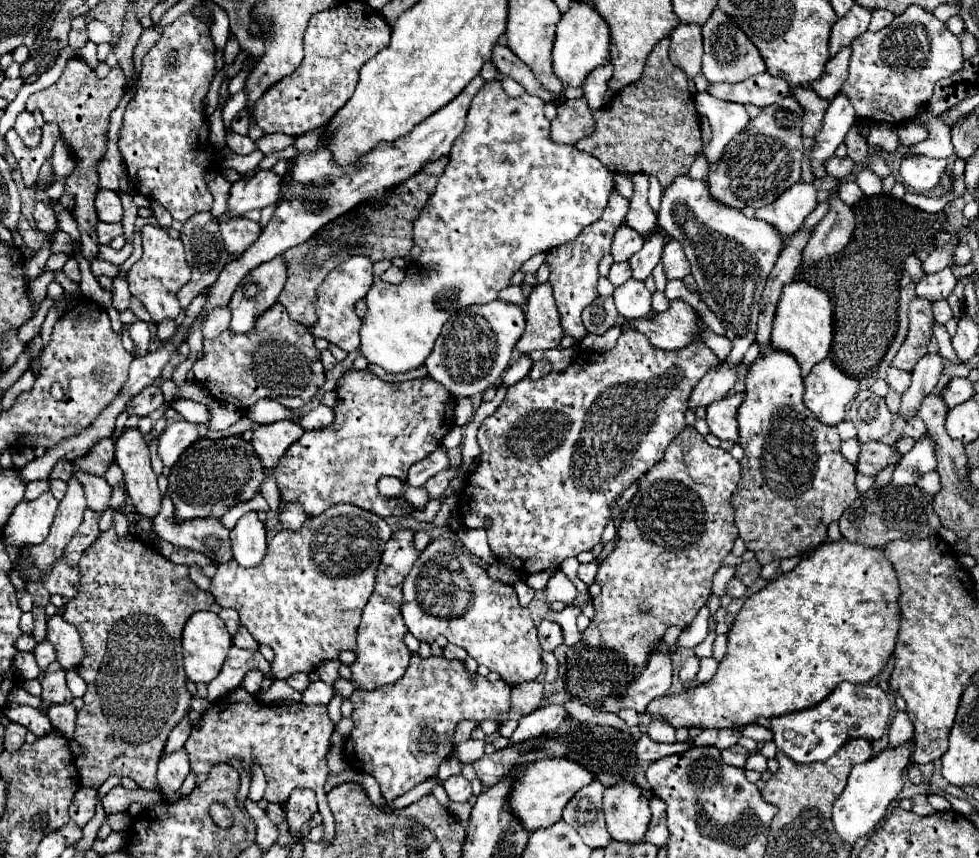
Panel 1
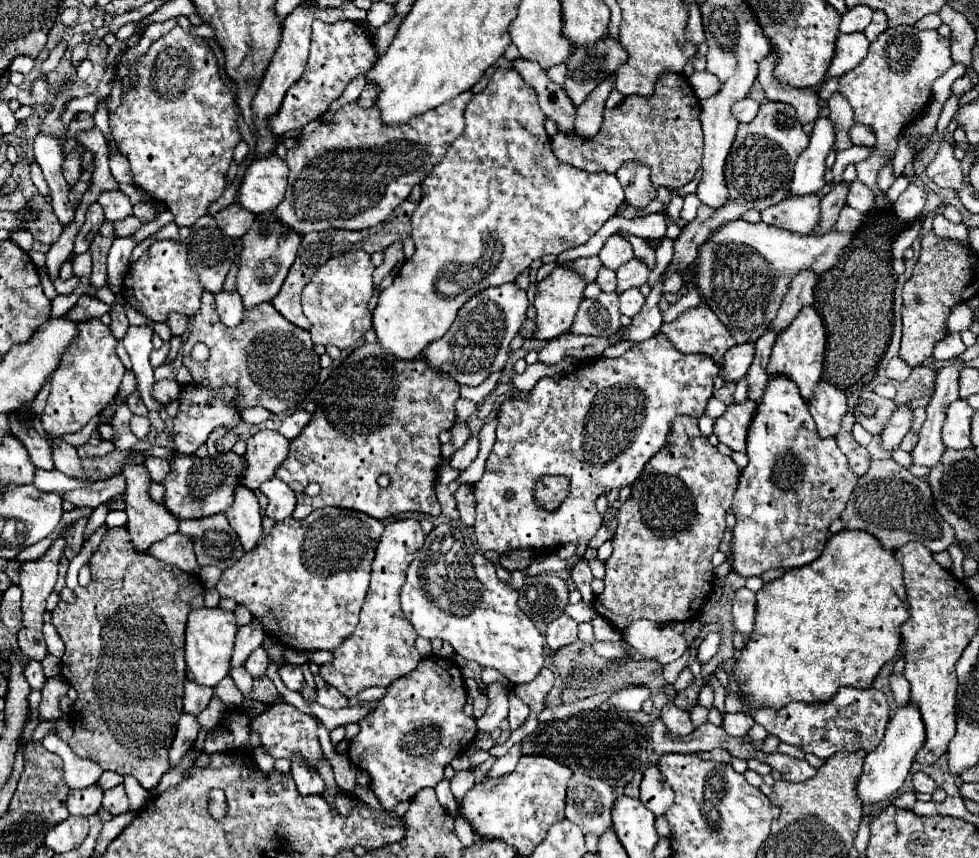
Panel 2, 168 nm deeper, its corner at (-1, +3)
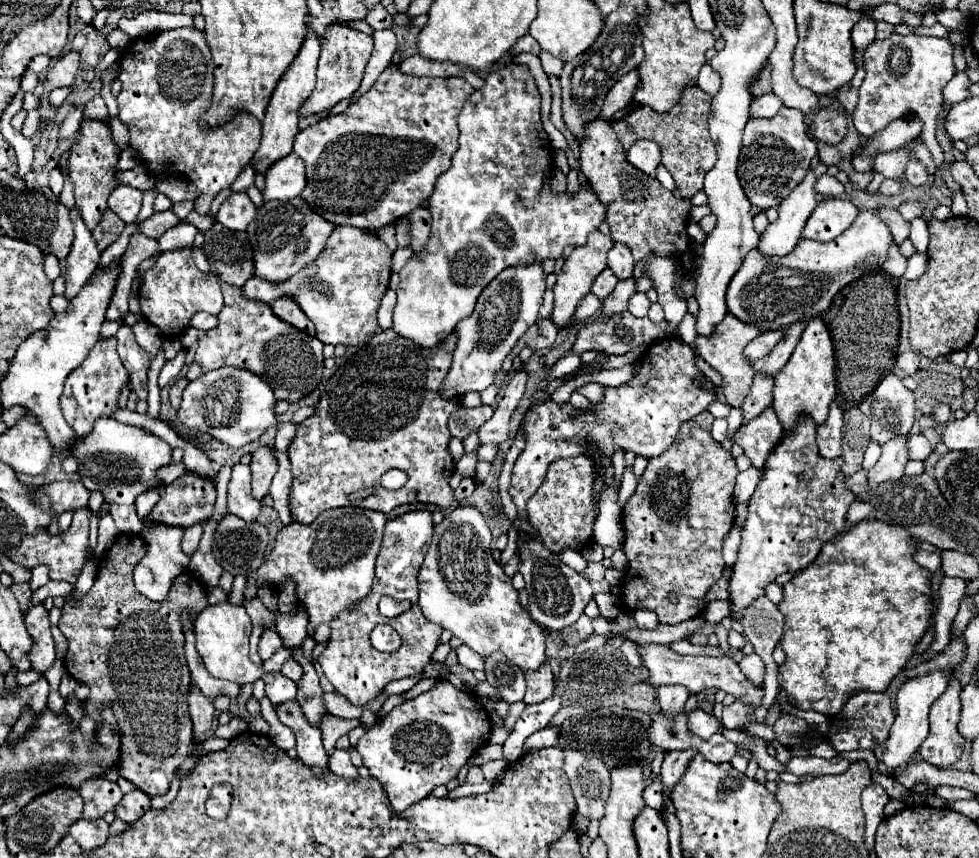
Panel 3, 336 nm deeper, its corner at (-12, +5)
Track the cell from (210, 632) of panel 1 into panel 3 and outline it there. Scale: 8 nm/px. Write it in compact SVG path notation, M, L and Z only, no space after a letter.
M220 602L214 606L206 606L196 622L194 622L194 634L196 634L196 650L204 660L206 670L214 678L232 680L240 686L246 682L254 682L256 678L264 676L262 668L258 668L248 658L248 638L252 632L252 622L242 606L232 606L228 602Z

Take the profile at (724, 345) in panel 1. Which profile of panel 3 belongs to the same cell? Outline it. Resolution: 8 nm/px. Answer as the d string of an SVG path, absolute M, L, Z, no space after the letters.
M726 314L724 320L716 326L716 330L710 334L710 336L696 336L696 350L698 354L714 368L718 370L722 376L724 376L724 386L722 386L722 394L726 398L726 402L730 406L742 406L744 398L748 396L750 392L750 386L752 386L752 378L754 378L754 370L752 366L748 366L748 360L742 356L742 350L744 346L754 340L758 336L758 328L756 326L750 326L750 324L744 324L740 320L736 320L736 316L732 314Z

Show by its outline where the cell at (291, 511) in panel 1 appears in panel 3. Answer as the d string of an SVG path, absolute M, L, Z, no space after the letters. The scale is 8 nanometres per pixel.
M278 452L278 472L270 484L270 494L274 498L274 510L278 512L280 520L284 524L290 524L290 492L292 492L292 472L290 472L290 460L286 452Z

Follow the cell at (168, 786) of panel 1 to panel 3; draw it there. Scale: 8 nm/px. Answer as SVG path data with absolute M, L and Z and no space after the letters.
M190 686L188 694L188 706L190 706L190 718L194 724L194 736L202 736L212 728L214 720L214 706L202 696L202 692L196 686Z

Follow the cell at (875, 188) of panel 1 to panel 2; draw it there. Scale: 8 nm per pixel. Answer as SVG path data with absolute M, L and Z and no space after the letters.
M905 26L887 28L875 42L871 42L865 60L841 78L839 92L843 92L853 106L853 120L869 126L877 138L873 154L867 160L857 162L857 178L873 188L875 194L881 194L875 186L881 166L893 162L895 158L899 142L897 136L907 124L921 116L931 98L931 84L951 66L953 60L947 38L941 38L937 30L917 30L915 26Z

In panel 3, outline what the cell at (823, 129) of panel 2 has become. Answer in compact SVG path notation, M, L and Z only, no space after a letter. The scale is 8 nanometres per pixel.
M810 168L806 178L792 190L788 198L778 206L780 218L776 224L770 224L766 232L760 236L760 250L768 256L782 256L794 250L796 242L800 240L800 232L816 208L816 186L818 178L814 176L814 170Z

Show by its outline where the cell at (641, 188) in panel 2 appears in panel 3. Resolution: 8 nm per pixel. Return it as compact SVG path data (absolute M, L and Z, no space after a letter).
M638 140L626 154L626 160L638 168L640 172L644 172L646 176L654 176L656 178L656 168L660 164L660 148L656 146L656 142L650 140Z

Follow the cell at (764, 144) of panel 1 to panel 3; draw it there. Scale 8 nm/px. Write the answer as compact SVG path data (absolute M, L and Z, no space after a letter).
M784 106L772 118L748 120L738 162L738 178L752 206L758 206L762 210L780 206L780 202L802 182L816 154L816 140L810 136L804 114L800 110Z

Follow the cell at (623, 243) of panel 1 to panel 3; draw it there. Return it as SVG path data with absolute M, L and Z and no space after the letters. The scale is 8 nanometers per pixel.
M616 242L614 248L608 252L608 268L616 274L616 278L628 278L634 270L634 258L628 246Z

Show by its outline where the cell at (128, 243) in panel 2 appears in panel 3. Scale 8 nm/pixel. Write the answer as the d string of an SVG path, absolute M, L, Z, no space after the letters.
M180 222L178 226L164 232L156 242L160 246L160 252L174 250L174 248L188 248L188 246L192 246L196 234L198 234L198 228L194 228L188 222Z

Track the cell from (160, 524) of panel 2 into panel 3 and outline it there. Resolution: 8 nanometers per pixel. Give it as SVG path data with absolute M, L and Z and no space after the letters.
M144 520L144 526L142 526L140 536L146 542L146 556L134 568L136 590L140 590L150 600L162 602L168 596L168 590L172 586L172 580L178 574L182 574L184 570L188 570L188 564L190 564L190 558L180 550L184 528L160 526L160 522L148 522L148 520Z

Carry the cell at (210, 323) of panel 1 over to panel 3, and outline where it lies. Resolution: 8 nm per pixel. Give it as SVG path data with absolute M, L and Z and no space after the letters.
M336 226L322 254L316 262L300 270L300 274L292 276L284 284L270 284L262 278L250 278L242 286L242 294L248 300L260 300L266 304L280 296L292 296L304 314L314 322L318 340L334 346L354 346L364 342L378 328L376 312L388 288L390 266L392 252L372 232L352 226Z

